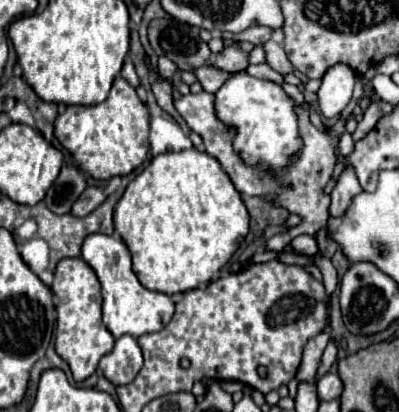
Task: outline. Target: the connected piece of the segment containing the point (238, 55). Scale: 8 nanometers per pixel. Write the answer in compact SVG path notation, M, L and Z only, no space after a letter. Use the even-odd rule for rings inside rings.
M232 44L232 46L226 46L220 54L216 54L212 58L212 66L214 68L220 68L224 72L240 72L240 70L246 70L248 68L248 52L244 52L238 44Z

